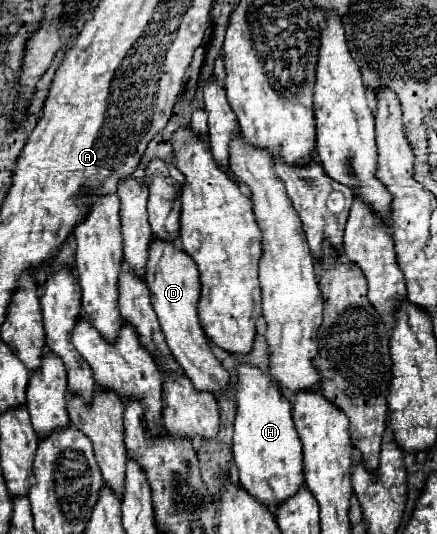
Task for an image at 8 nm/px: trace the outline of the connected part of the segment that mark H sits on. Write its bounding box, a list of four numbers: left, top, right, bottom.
[234,363,304,511]

